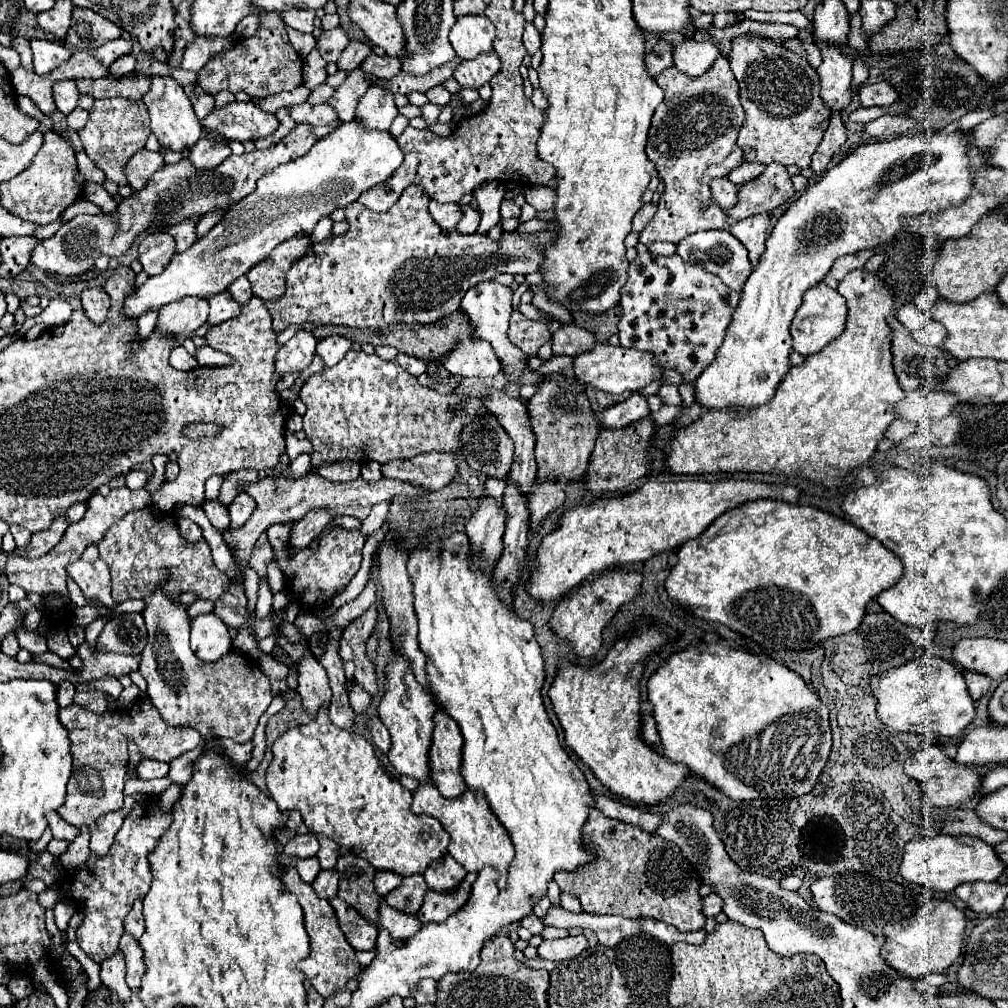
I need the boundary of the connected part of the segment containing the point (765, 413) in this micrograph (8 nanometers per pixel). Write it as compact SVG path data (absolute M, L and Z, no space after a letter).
M855 269L851 271L851 275L847 275L839 287L837 287L839 295L843 295L847 299L847 325L845 325L845 331L833 341L829 343L825 349L821 349L819 353L815 355L809 355L805 357L805 361L797 367L791 367L787 371L787 375L781 379L781 383L777 385L777 391L773 395L773 399L767 403L767 405L761 405L761 407L749 407L749 409L727 409L727 411L707 411L703 413L701 419L697 419L695 423L691 423L689 427L683 427L679 429L677 437L671 441L671 445L667 447L667 467L669 471L673 473L717 473L717 471L783 471L783 473L801 473L803 477L811 479L811 481L821 481L823 485L827 487L833 487L839 483L839 479L853 467L865 463L873 453L875 453L875 447L877 443L883 439L887 427L897 419L897 411L895 411L895 405L899 401L903 401L905 397L905 391L899 387L899 381L897 381L897 375L895 375L895 369L893 369L893 351L891 351L891 337L893 337L893 329L889 327L887 323L887 315L893 315L895 313L895 293L891 291L891 287L877 275L877 273L871 273L867 269Z

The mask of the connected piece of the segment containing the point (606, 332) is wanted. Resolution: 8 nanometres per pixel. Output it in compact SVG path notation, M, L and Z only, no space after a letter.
M615 305L613 309L609 309L605 313L597 313L597 315L591 315L591 313L585 313L585 311L573 311L577 325L593 331L597 335L599 343L605 343L613 333L617 333L619 315L621 315L619 305Z

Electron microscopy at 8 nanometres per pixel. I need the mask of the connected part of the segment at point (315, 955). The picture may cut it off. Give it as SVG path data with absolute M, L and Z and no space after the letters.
M287 867L281 879L287 885L287 889L299 897L299 903L301 903L303 913L305 913L305 929L307 929L307 935L311 939L311 955L299 963L299 969L305 973L305 979L313 985L313 989L317 993L321 993L325 999L339 993L339 991L345 991L347 983L361 971L361 963L355 957L355 949L347 943L343 931L339 929L335 911L329 907L327 899L321 899L313 891L311 883L305 883L299 877L297 869Z

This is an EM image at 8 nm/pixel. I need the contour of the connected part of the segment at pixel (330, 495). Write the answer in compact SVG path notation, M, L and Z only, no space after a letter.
M307 473L299 479L291 479L291 477L263 477L255 483L241 483L243 491L249 493L255 501L257 501L257 509L255 509L255 517L251 517L241 529L227 529L223 531L223 539L233 555L233 559L237 563L241 563L243 567L249 563L253 547L257 537L269 529L275 523L287 523L287 521L299 521L307 511L315 509L315 507L327 507L331 509L335 515L351 515L357 519L365 519L371 511L373 505L381 503L381 501L389 501L395 495L407 495L407 497L419 497L425 491L417 489L409 483L397 481L397 479L381 479L377 483L367 483L361 477L355 481L347 481L347 483L333 483L327 481L325 477L321 477L319 473Z

